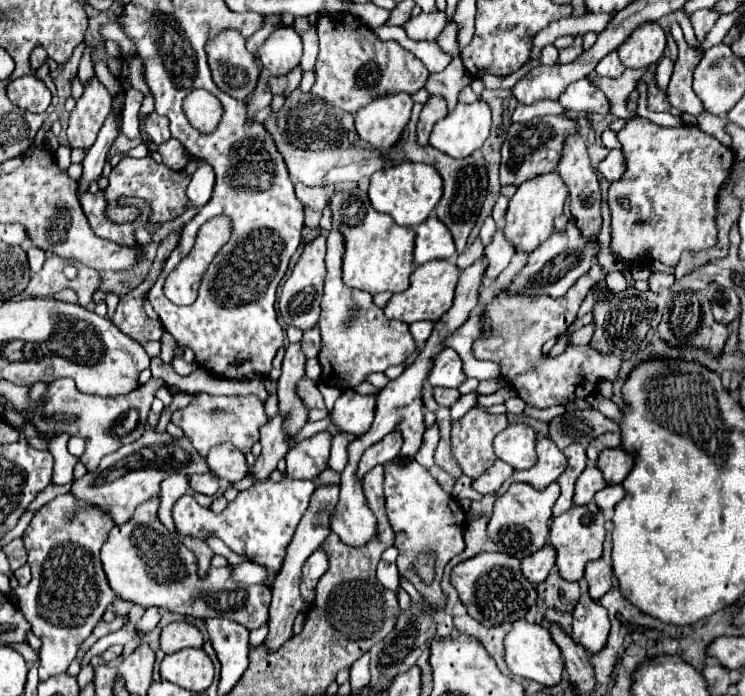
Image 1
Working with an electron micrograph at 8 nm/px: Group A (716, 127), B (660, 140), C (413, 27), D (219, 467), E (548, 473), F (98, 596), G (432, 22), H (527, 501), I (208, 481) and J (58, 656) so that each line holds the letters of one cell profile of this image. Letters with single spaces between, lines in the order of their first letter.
A
B
C G
D
E
F J
H
I

